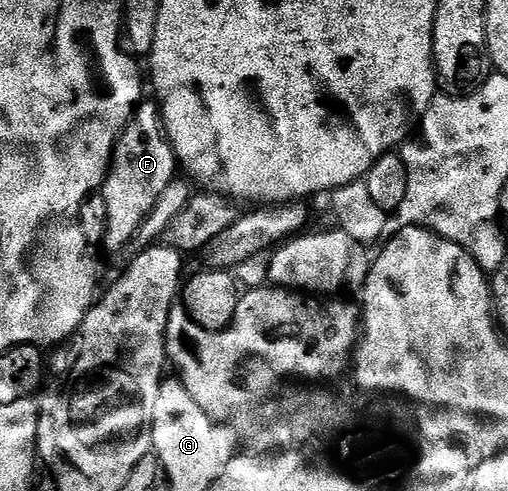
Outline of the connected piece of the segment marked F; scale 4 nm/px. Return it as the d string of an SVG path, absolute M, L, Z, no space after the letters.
M140 102L131 114L126 129L119 134L115 154L111 157L111 168L107 170L107 180L101 188L105 205L109 205L109 225L105 229L102 246L111 251L119 251L130 244L137 229L141 229L145 217L153 213L157 197L165 193L165 185L177 177L175 151L163 129L163 115L159 111L158 102L147 102Z

